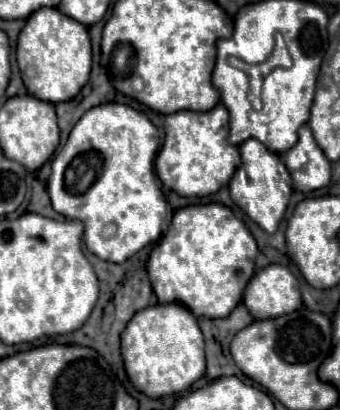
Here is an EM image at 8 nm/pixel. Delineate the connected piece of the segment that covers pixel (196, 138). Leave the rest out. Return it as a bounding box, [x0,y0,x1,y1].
[155,102,241,196]

